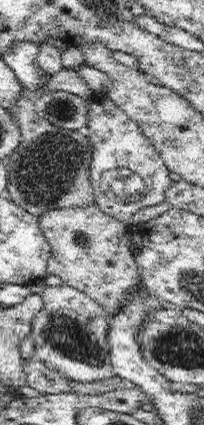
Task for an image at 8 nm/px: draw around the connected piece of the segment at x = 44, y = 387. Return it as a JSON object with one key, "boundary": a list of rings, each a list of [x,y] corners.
{"boundary":[[[35,353],[25,360],[23,367],[26,371],[26,385],[36,389],[38,394],[58,394],[72,391],[68,385],[68,379],[58,374],[58,371],[50,370],[40,360],[40,356]]]}

